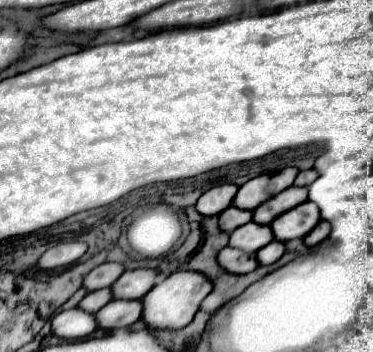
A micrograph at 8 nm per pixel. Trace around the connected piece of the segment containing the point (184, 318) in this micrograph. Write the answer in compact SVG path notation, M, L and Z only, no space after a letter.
M175 271L165 281L157 283L143 299L143 315L141 319L151 329L183 329L189 325L199 309L199 303L211 293L211 281L197 271Z

